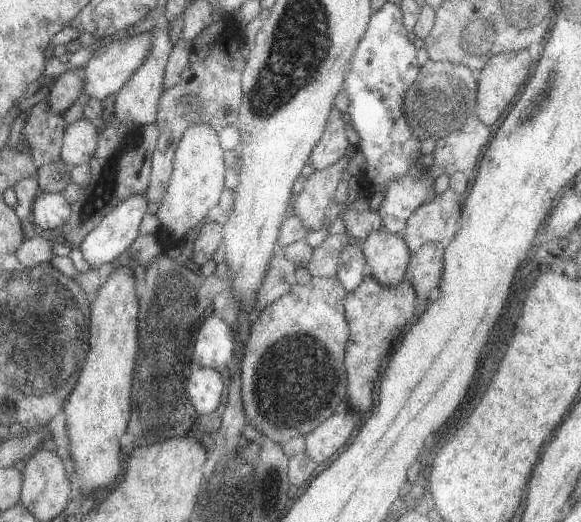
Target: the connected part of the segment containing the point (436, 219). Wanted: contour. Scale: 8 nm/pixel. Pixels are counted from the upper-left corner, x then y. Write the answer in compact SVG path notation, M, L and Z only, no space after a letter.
M447 189L447 191L443 191L441 195L437 195L433 201L423 203L421 207L417 207L417 209L409 215L409 219L405 221L403 229L401 229L397 235L405 241L407 249L411 251L411 255L413 255L419 247L423 247L423 245L427 245L427 243L449 245L449 243L453 241L457 229L459 229L457 221L459 221L459 217L461 217L461 207L463 207L463 205L461 205L461 195L455 193L455 191L451 191L451 189Z

